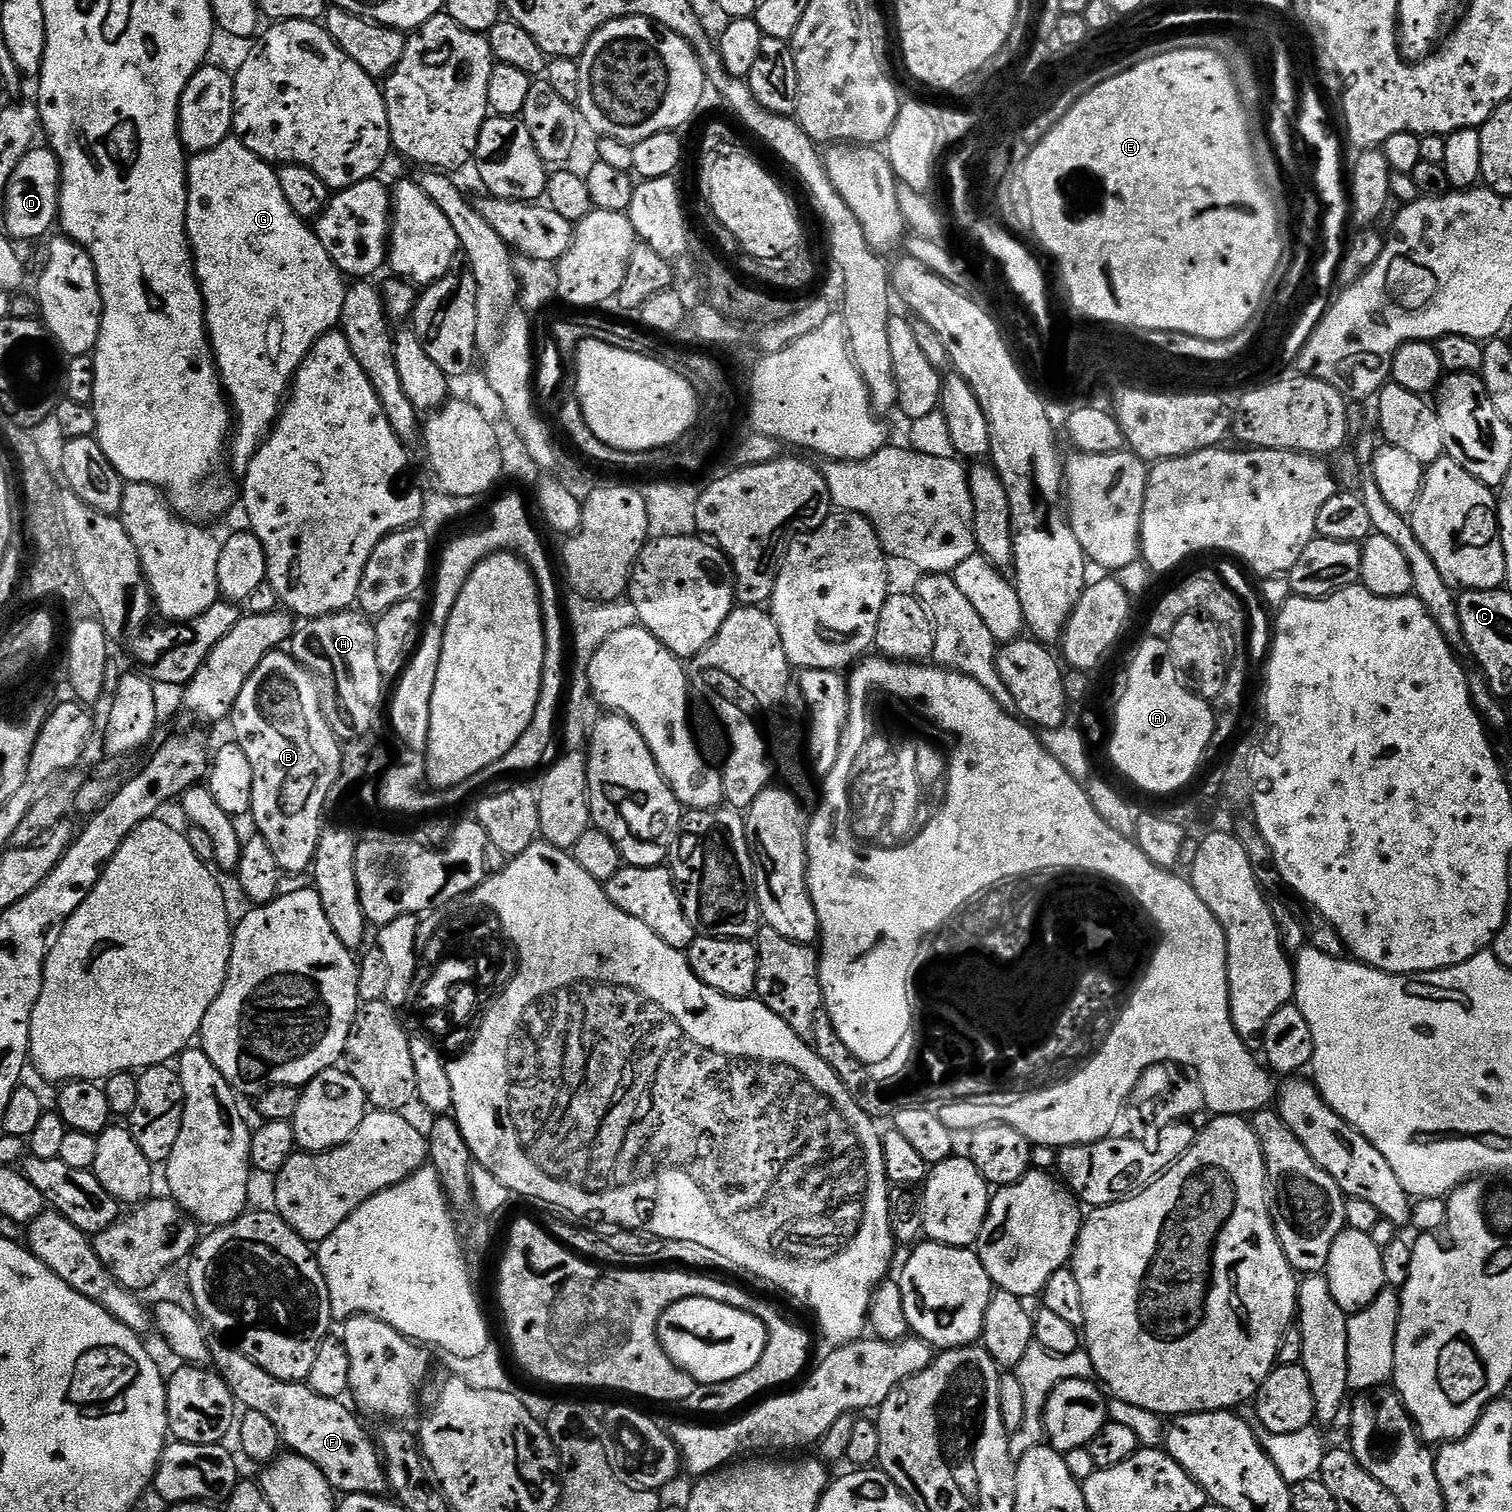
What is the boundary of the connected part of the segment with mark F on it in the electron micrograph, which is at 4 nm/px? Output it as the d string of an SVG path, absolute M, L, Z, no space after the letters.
M220 1340L211 1341L215 1369L227 1380L237 1404L258 1411L274 1422L287 1451L314 1462L337 1493L361 1492L367 1496L380 1496L389 1491L388 1476L384 1473L384 1461L377 1445L370 1432L368 1436L367 1430L360 1425L361 1417L351 1407L348 1409L343 1399L323 1397L304 1382L274 1378L239 1348Z

